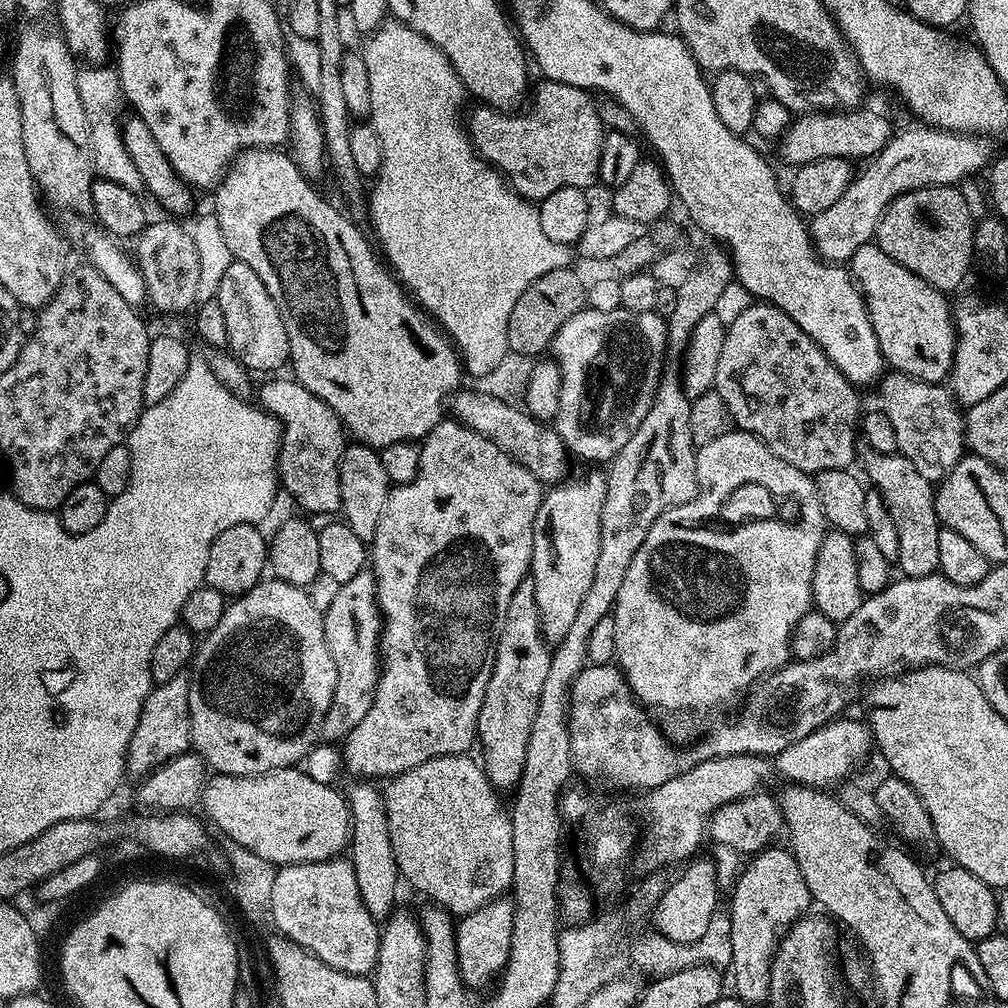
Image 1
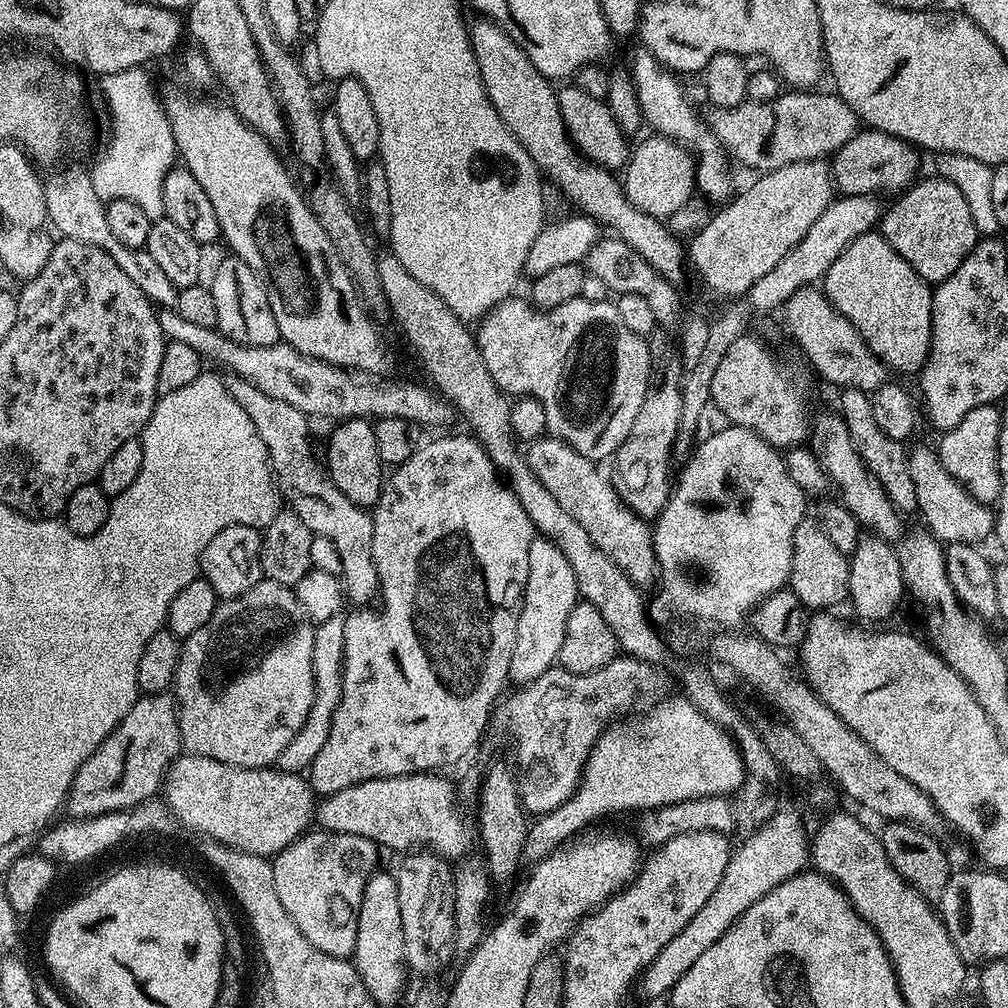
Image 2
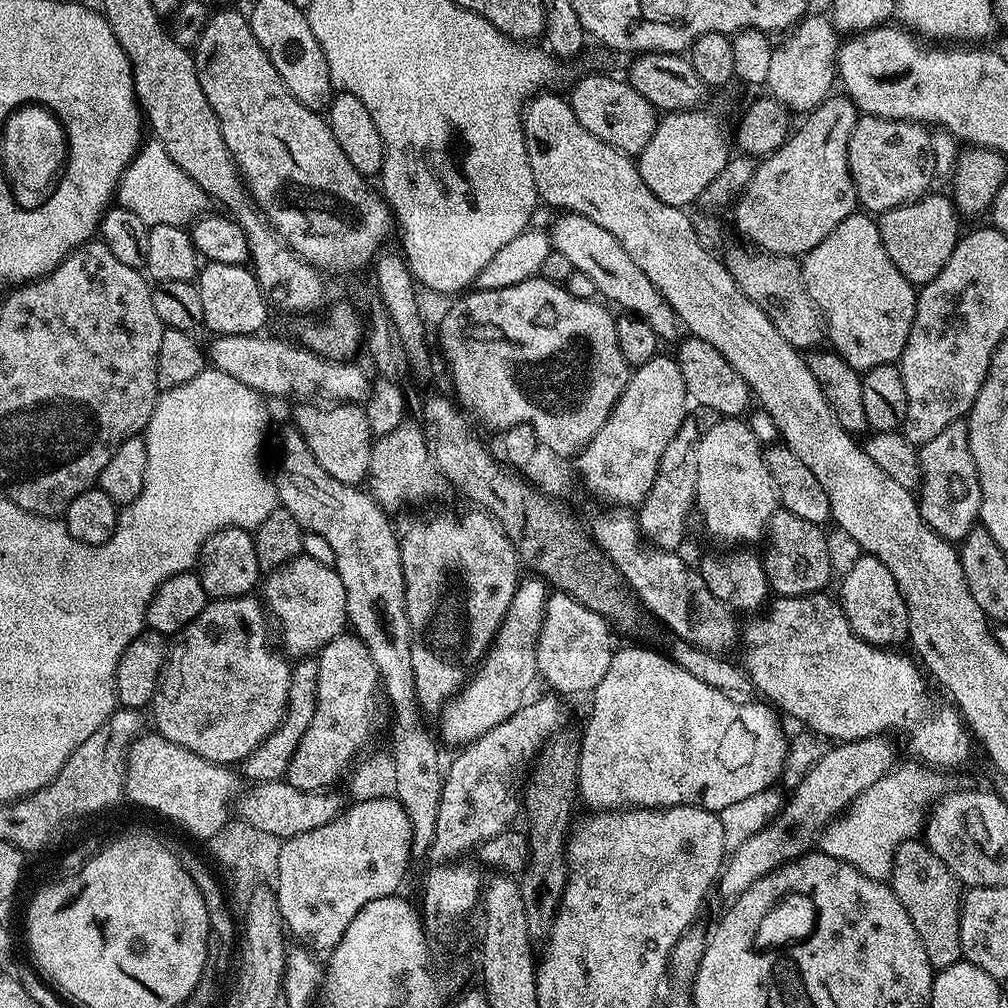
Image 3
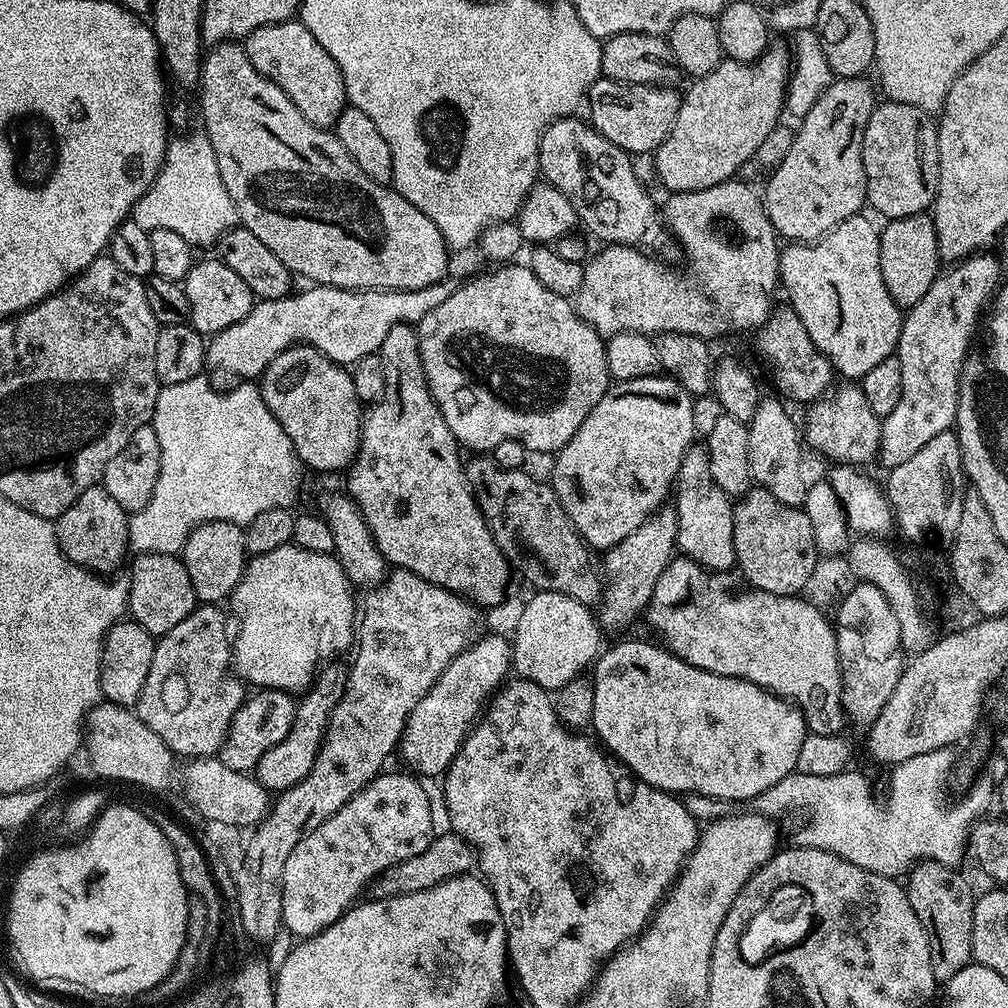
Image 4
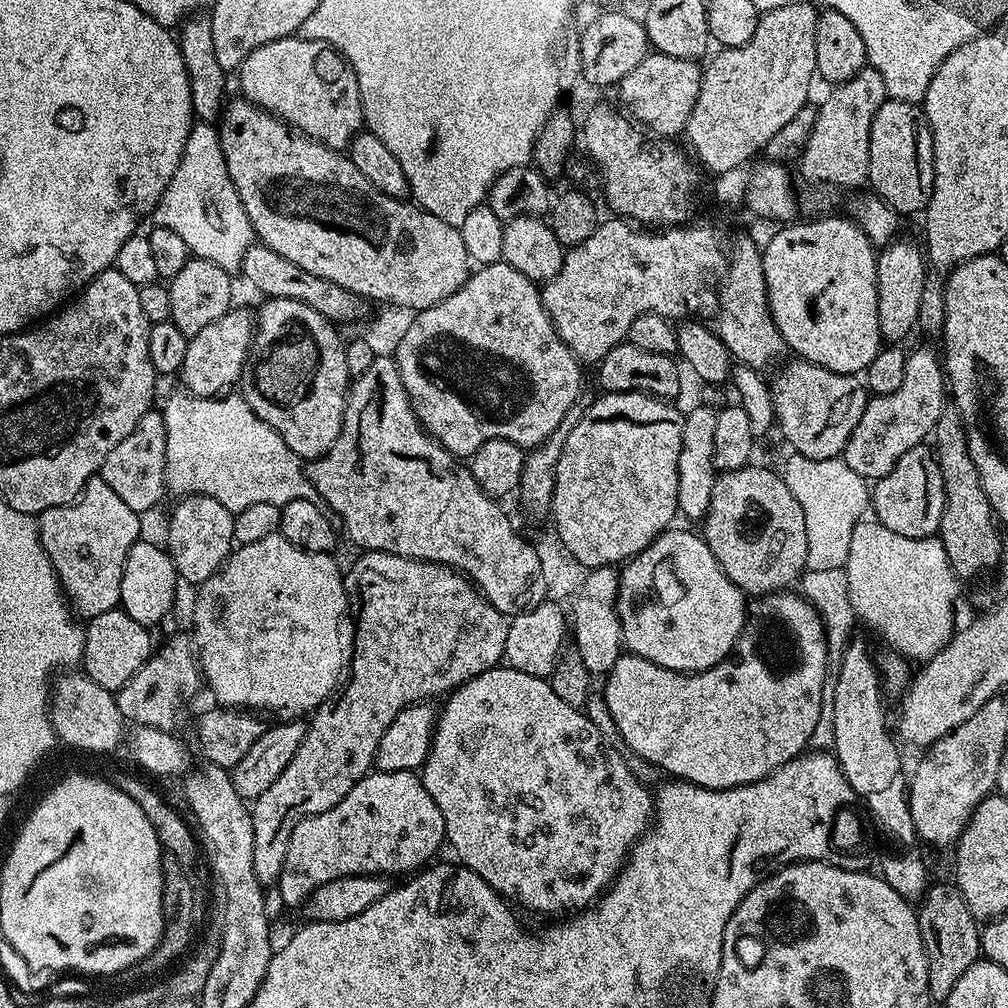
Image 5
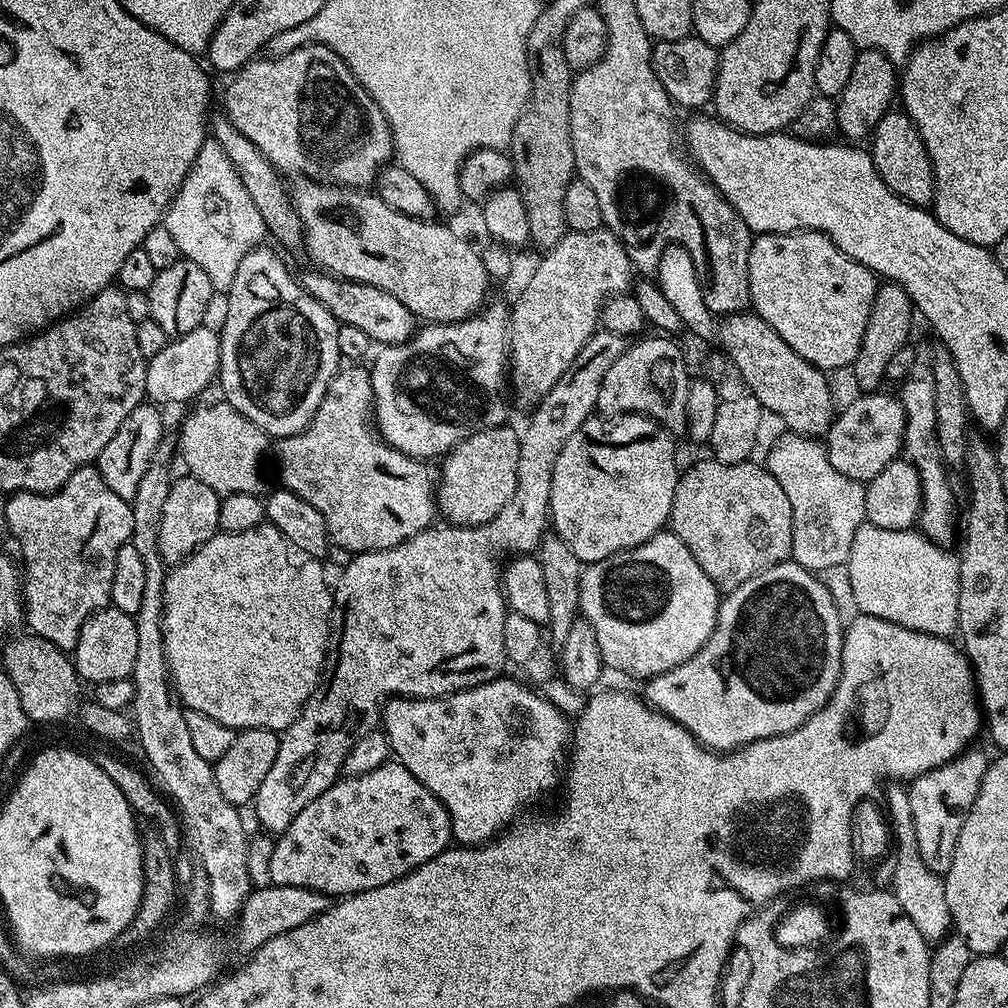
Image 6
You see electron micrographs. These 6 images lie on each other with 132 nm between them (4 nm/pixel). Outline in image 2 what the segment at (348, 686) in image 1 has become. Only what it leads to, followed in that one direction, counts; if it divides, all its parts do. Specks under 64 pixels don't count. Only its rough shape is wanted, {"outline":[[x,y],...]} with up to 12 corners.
{"outline":[[344,616],[315,625],[314,702],[275,767],[307,773],[342,694]]}

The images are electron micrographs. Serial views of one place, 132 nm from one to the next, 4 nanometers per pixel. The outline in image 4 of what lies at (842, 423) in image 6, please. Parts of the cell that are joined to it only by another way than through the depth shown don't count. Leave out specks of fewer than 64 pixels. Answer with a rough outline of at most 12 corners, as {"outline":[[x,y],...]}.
{"outline":[[992,254],[945,267],[907,309],[891,470],[955,425],[964,359],[1002,283]]}

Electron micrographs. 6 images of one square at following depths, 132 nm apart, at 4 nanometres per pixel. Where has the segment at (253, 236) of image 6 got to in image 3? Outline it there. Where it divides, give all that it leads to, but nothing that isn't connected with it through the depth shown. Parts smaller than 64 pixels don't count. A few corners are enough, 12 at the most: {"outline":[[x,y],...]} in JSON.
{"outline":[[145,139],[114,200],[149,226],[191,225],[210,198]]}

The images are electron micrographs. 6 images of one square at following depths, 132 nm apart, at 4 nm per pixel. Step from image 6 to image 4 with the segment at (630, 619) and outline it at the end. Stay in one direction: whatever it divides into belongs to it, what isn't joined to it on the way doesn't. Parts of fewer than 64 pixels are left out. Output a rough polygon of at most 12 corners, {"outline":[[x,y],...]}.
{"outline":[[674,558],[648,624],[698,670],[791,700],[809,733],[846,728],[836,630]]}

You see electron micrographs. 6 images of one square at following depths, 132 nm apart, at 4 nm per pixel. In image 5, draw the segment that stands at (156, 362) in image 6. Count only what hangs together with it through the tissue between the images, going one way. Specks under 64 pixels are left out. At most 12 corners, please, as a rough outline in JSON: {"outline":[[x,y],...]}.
{"outline":[[239,306],[189,339],[178,373],[194,396],[237,383],[254,316]]}

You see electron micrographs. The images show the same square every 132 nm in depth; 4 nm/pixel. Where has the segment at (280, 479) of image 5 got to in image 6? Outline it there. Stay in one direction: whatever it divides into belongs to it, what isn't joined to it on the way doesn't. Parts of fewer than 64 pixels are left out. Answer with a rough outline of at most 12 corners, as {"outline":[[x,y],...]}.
{"outline":[[227,402],[184,420],[187,475],[221,494],[260,489],[266,437]]}

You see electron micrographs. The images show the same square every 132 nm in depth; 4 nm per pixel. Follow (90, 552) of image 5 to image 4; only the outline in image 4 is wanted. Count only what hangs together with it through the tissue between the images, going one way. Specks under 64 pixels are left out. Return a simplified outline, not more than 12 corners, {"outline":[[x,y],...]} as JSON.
{"outline":[[102,486],[54,523],[74,563],[112,574],[129,555],[130,516]]}

